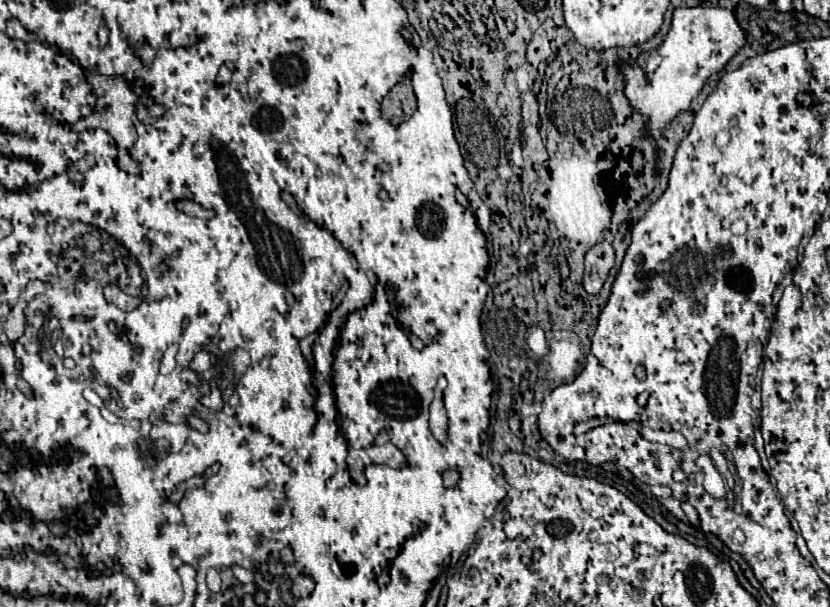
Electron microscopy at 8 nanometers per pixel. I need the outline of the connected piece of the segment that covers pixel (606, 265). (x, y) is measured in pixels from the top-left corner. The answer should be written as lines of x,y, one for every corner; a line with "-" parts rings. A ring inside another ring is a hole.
600,242
596,246
592,246
592,250
588,250
586,254
586,262
584,262
586,270
584,270
584,288
588,294
598,294
602,284
608,278
610,268
614,266
614,248
610,242

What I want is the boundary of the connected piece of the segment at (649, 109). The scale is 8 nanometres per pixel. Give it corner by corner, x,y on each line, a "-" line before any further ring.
676,8
670,32
662,46
656,50
660,54
660,66
648,70
648,66
630,68
624,60
618,62
622,74
626,76
626,98
644,116
650,118
646,132
654,138
662,134
666,124
682,110
688,110
690,102
710,74
716,74
724,64
744,46
746,34
738,28
736,16
722,8

